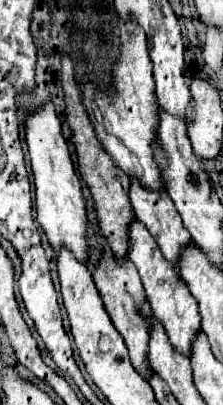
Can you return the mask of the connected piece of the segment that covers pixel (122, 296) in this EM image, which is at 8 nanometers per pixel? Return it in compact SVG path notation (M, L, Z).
M105 257L99 261L95 273L93 273L95 285L103 297L105 309L113 321L113 325L117 327L117 331L123 335L125 345L129 349L129 357L133 367L141 373L141 377L145 377L149 381L149 377L153 375L151 367L149 367L149 359L147 359L147 351L149 351L149 339L153 333L153 323L149 317L145 317L141 313L141 307L147 303L145 301L145 289L141 283L141 277L137 273L137 267L131 261L119 261L113 257Z

